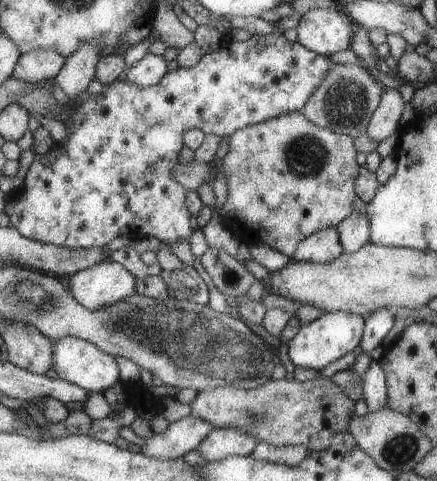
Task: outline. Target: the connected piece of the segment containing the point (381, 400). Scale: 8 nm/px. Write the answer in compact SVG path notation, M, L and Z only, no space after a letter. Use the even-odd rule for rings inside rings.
M377 354L362 378L363 398L369 411L380 410L387 402L387 382Z

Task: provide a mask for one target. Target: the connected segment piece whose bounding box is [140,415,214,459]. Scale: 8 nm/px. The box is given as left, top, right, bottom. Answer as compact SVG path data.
M190 415L171 422L164 432L145 438L140 452L152 458L181 458L198 448L213 428L206 420Z

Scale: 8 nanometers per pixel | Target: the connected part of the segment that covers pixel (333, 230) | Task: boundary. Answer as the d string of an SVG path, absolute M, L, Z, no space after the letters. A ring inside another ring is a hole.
M332 226L310 235L300 244L296 254L291 258L298 262L304 260L304 262L330 264L344 252L340 233L337 227Z

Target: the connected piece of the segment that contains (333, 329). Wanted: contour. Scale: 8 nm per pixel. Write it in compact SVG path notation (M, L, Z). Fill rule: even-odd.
M330 311L322 313L312 322L303 324L298 334L288 342L288 356L294 366L322 370L328 364L338 360L347 352L351 352L360 344L364 330L364 318L344 311Z

